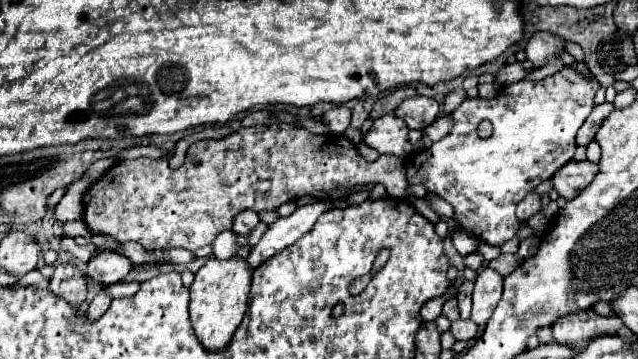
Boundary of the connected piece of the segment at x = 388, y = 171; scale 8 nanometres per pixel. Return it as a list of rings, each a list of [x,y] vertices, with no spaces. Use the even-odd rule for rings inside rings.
[[[271,121],[271,125],[241,127],[225,139],[205,139],[193,143],[183,167],[175,171],[169,169],[167,159],[121,161],[85,193],[83,205],[85,223],[97,235],[109,235],[121,243],[137,241],[147,251],[167,251],[173,247],[193,251],[203,245],[211,245],[219,233],[229,231],[233,217],[239,211],[275,211],[281,203],[303,195],[327,195],[341,189],[353,189],[355,185],[361,187],[375,183],[383,183],[389,197],[411,197],[407,169],[401,157],[381,155],[375,163],[369,163],[357,153],[355,145],[345,135],[313,135],[303,127]]]

